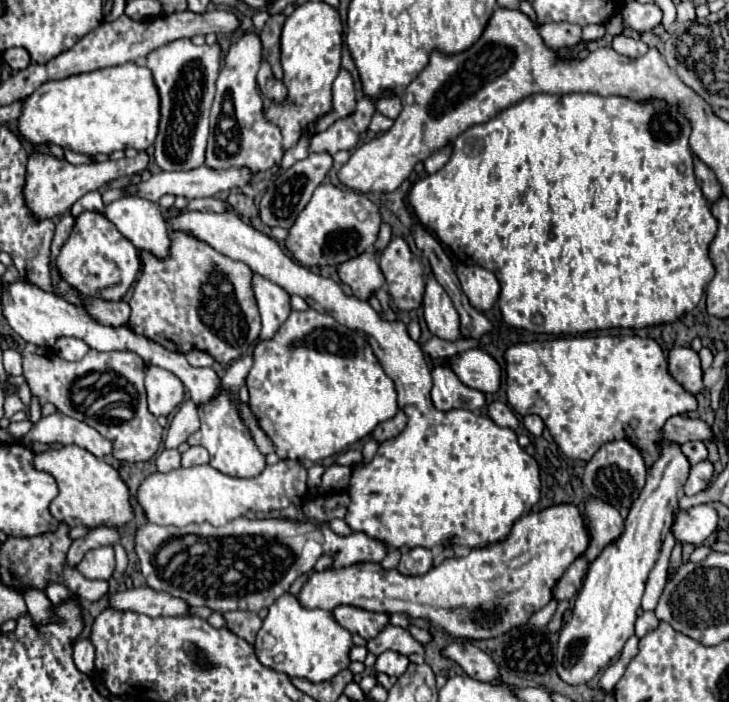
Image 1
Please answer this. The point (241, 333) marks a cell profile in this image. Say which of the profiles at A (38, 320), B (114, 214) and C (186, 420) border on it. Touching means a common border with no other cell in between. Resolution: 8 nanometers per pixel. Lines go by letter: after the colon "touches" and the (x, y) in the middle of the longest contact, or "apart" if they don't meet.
A: touches (154, 341)
B: touches (158, 257)
C: apart

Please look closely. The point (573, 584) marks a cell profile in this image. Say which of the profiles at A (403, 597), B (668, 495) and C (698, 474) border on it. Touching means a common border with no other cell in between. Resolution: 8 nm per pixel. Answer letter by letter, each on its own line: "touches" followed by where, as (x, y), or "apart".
A: touches (563, 574)
B: touches (582, 581)
C: apart

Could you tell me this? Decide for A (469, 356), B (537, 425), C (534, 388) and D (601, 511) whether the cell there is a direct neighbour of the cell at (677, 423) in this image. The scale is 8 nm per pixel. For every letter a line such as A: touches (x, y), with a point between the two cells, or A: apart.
A: apart
B: apart
C: touches (665, 424)
D: apart

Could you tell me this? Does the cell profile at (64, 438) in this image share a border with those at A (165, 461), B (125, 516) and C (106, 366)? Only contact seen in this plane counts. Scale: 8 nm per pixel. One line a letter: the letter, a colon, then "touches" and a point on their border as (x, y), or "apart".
A: apart
B: touches (83, 449)
C: touches (88, 425)

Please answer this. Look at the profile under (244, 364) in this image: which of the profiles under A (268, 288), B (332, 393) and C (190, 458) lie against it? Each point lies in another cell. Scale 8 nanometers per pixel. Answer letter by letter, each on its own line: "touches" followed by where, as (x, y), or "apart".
A: apart
B: touches (250, 369)
C: touches (205, 449)

